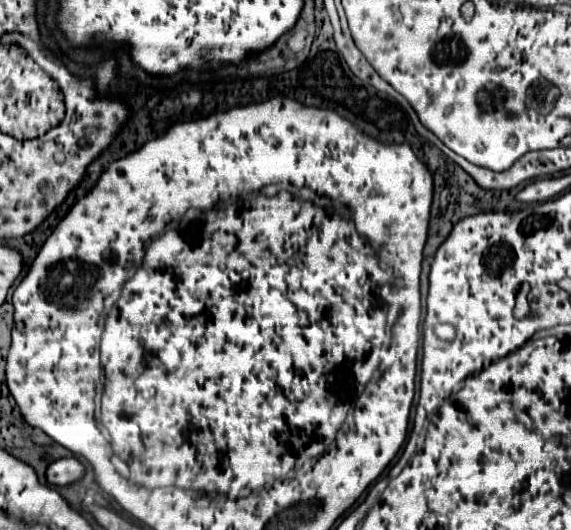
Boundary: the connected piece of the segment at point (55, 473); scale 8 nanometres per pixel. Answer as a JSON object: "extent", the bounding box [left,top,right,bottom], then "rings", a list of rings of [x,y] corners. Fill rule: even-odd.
{"extent":[47,458,85,486],"rings":[[[61,458],[55,460],[47,468],[47,480],[53,486],[67,486],[73,482],[79,482],[85,476],[85,466],[77,458]]]}

